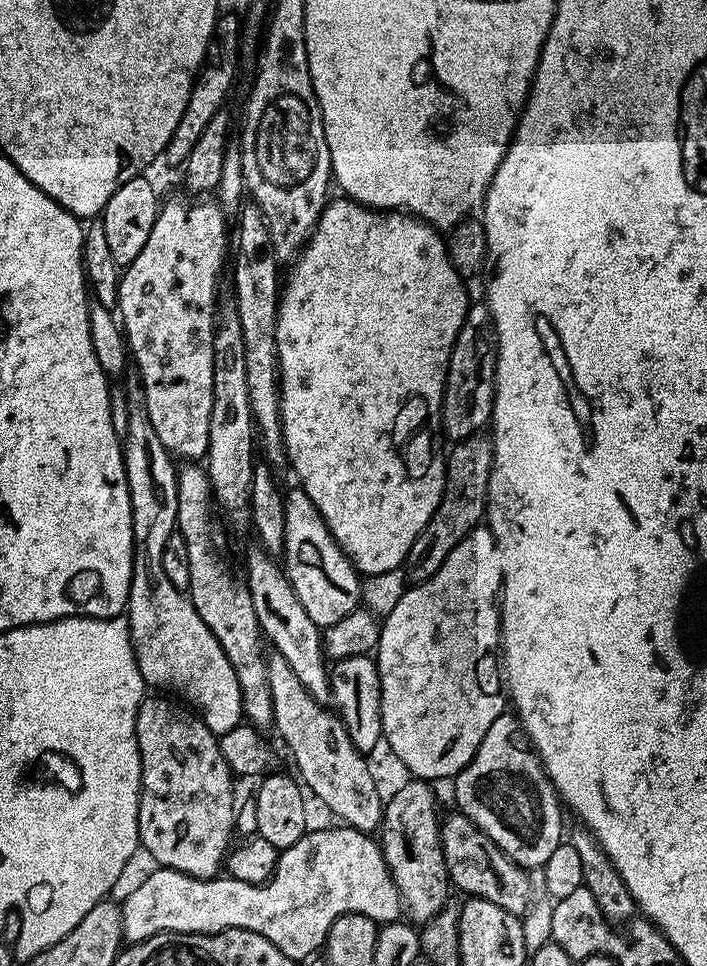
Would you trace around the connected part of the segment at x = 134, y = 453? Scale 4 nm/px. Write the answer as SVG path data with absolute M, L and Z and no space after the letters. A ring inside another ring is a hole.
M134 362L127 363L124 370L124 382L120 390L126 398L127 430L122 438L124 469L127 472L127 486L130 490L130 506L132 520L132 581L126 619L132 635L132 649L136 651L136 665L142 674L145 685L149 689L165 688L165 693L179 698L189 709L195 710L207 728L217 736L229 733L234 726L243 721L242 692L238 690L238 677L234 675L234 666L230 666L230 658L226 658L226 650L214 638L210 626L202 622L198 610L194 610L191 600L181 589L166 578L166 570L162 567L162 554L166 550L166 542L177 531L178 486L177 469L173 466L171 453L162 446L157 431L150 422L149 411L146 410L144 384L141 374Z

